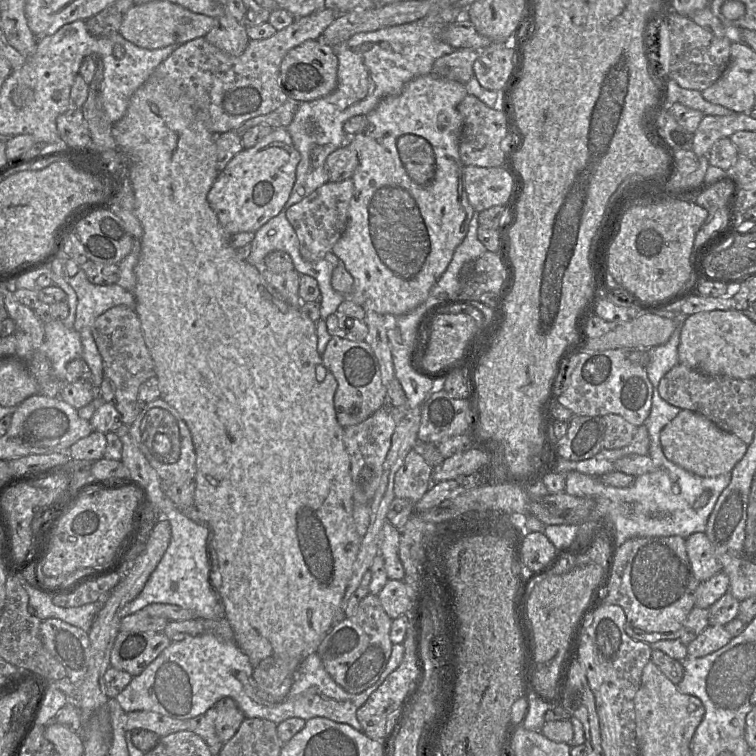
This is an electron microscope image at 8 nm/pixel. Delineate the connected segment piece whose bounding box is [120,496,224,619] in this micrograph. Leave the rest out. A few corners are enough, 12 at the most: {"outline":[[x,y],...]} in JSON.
{"outline":[[168,497],[171,540],[125,618],[152,603],[224,616],[210,590],[208,527]]}

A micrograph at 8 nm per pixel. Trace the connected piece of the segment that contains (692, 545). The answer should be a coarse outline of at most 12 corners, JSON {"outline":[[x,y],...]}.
{"outline":[[705,532],[686,538],[686,550],[700,582],[722,570]]}

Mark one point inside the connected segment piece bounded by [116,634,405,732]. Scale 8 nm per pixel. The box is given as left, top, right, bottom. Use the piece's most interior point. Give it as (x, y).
(187, 679)

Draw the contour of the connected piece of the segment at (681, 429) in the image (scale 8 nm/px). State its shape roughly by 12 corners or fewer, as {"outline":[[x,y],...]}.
{"outline":[[682,409],[660,442],[669,461],[701,477],[731,473],[748,448]]}

